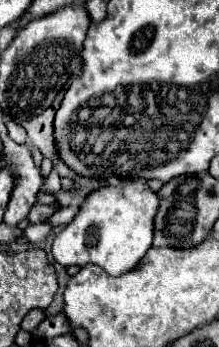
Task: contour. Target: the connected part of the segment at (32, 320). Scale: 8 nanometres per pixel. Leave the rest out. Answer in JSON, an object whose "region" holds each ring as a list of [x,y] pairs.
{"region":[[[32,309],[24,319],[22,319],[22,323],[20,323],[20,329],[24,329],[24,331],[34,331],[34,327],[40,323],[44,319],[44,313],[40,311],[40,309]]]}

